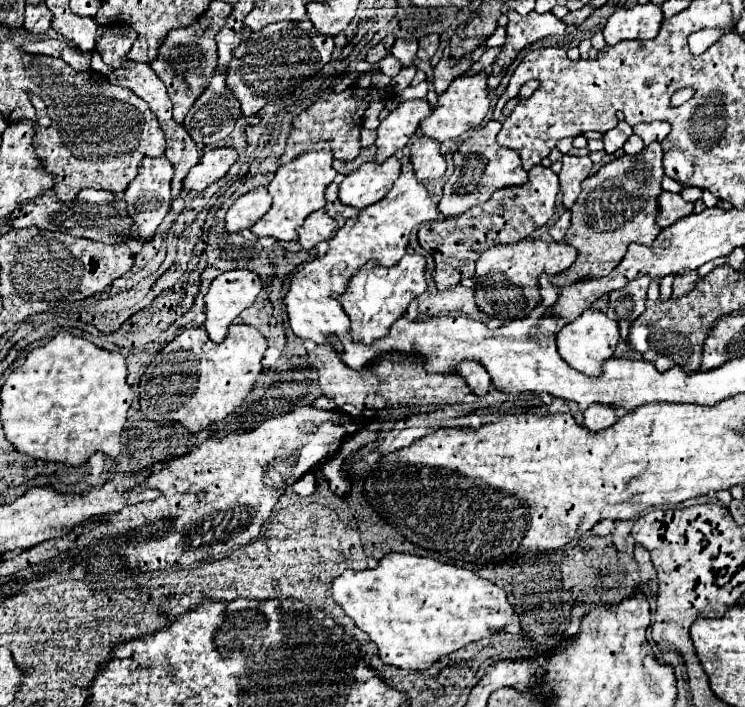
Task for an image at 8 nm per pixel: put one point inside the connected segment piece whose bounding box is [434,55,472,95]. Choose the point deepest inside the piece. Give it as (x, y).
(447, 69)

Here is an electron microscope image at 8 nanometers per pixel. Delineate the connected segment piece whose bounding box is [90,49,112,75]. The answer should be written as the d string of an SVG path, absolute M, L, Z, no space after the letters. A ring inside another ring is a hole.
M96 49L92 51L92 63L90 63L90 69L92 69L92 71L96 71L96 73L102 73L102 75L112 73L112 67L110 67L110 65L106 65L106 63L102 61L102 57L100 57L100 53L98 53Z

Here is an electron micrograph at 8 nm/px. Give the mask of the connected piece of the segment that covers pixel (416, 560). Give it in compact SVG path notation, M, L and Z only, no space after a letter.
M388 553L376 569L348 569L332 581L332 599L376 643L380 659L402 669L428 669L440 657L494 631L520 633L520 619L502 587L464 567L430 557Z

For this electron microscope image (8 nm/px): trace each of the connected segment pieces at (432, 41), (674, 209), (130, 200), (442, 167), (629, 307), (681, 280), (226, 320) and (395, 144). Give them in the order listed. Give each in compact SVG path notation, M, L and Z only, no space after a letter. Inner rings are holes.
M426 35L426 37L422 37L420 39L420 49L418 49L418 57L420 59L432 59L432 55L436 53L436 49L438 49L438 35Z
M660 191L658 197L658 205L660 205L660 215L656 215L656 225L670 227L674 221L686 217L692 213L694 205L690 201L684 201L678 193L670 193L670 191Z
M166 157L142 159L136 179L124 191L124 199L128 203L128 211L134 213L132 217L136 221L136 229L132 231L134 239L144 239L144 241L152 239L156 227L162 223L166 213L170 211L170 203L172 203L172 199L170 199L170 181L172 181L172 177L174 177L174 169L166 161Z
M426 135L414 139L410 147L410 161L414 165L418 181L438 179L446 173L446 161L440 153L440 145Z
M636 277L626 285L626 289L618 289L616 293L610 293L606 315L618 321L618 327L624 339L628 337L628 329L632 321L640 317L646 309L648 285L650 285L650 277Z
M692 271L692 273L684 273L684 277L676 277L674 279L674 297L682 297L682 295L686 295L694 285L696 285L696 281L698 281L700 277L698 277L698 271Z
M228 273L216 277L204 297L206 331L214 343L224 341L232 321L252 305L252 297L240 297L240 281L228 281Z
M426 99L402 101L390 115L380 123L376 137L376 161L382 163L398 149L406 147L408 139L418 129L420 121L432 113L432 107Z

